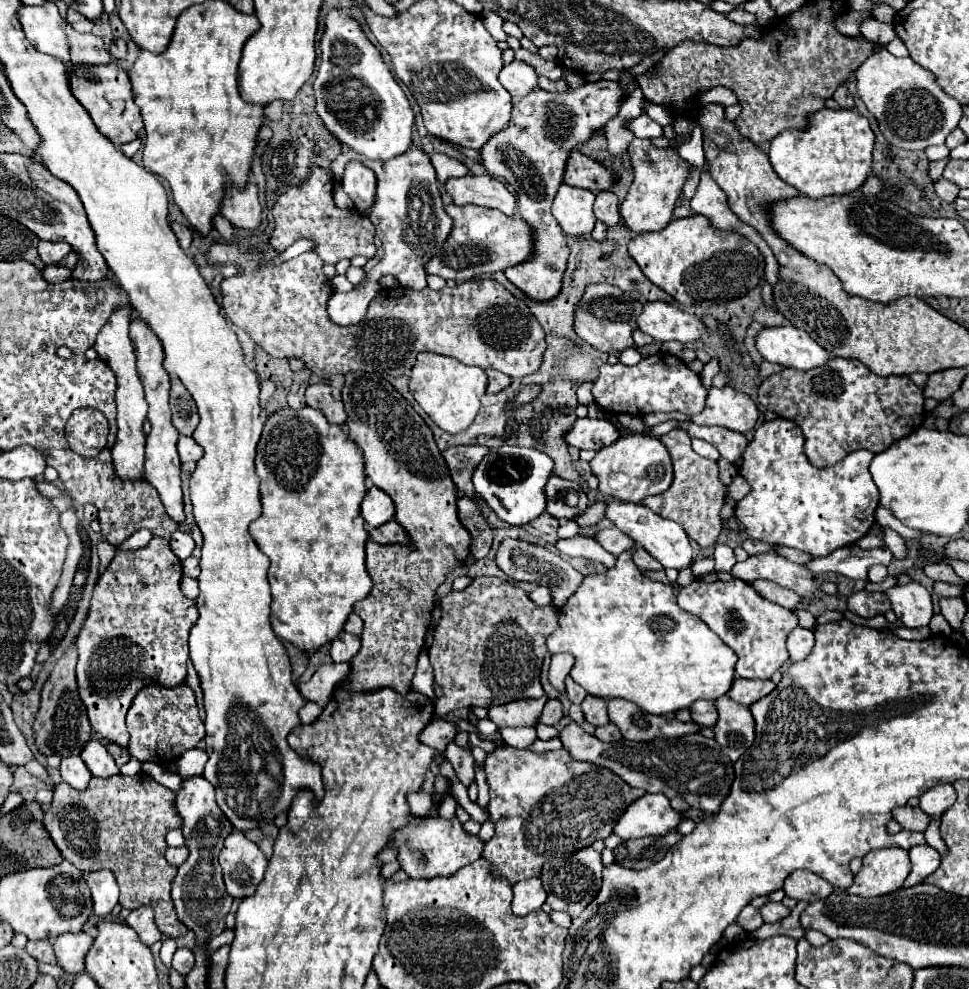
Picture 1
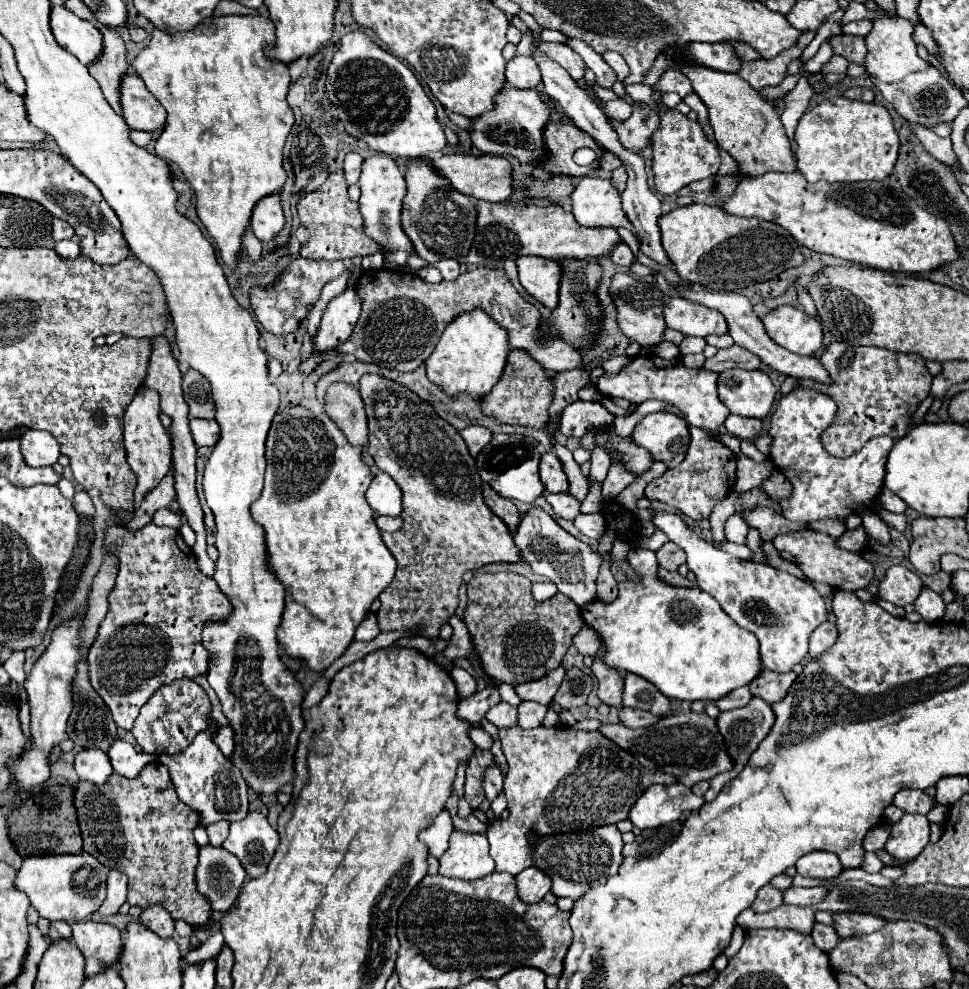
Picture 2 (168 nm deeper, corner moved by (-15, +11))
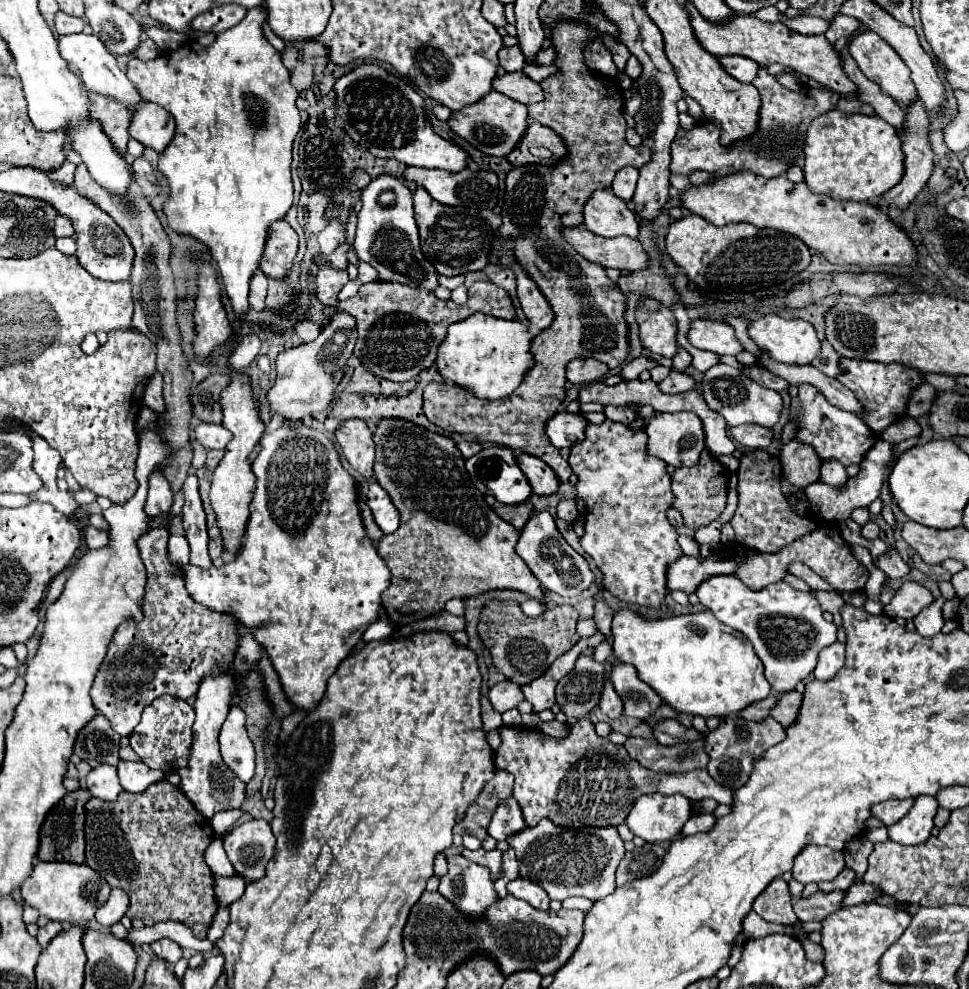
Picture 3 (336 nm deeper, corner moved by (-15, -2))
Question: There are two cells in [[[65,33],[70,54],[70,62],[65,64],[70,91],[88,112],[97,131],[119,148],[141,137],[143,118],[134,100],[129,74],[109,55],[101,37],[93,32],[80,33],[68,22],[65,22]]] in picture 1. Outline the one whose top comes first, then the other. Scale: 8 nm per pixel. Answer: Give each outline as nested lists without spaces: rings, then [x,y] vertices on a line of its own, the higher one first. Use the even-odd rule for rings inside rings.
[[[65,22],[70,62],[73,64],[103,65],[113,61],[106,50],[105,42],[93,32],[80,33]]]
[[[113,60],[103,65],[66,63],[68,82],[76,102],[88,112],[97,131],[108,138],[116,147],[135,141],[144,133],[143,118],[132,92],[129,74],[122,65]]]

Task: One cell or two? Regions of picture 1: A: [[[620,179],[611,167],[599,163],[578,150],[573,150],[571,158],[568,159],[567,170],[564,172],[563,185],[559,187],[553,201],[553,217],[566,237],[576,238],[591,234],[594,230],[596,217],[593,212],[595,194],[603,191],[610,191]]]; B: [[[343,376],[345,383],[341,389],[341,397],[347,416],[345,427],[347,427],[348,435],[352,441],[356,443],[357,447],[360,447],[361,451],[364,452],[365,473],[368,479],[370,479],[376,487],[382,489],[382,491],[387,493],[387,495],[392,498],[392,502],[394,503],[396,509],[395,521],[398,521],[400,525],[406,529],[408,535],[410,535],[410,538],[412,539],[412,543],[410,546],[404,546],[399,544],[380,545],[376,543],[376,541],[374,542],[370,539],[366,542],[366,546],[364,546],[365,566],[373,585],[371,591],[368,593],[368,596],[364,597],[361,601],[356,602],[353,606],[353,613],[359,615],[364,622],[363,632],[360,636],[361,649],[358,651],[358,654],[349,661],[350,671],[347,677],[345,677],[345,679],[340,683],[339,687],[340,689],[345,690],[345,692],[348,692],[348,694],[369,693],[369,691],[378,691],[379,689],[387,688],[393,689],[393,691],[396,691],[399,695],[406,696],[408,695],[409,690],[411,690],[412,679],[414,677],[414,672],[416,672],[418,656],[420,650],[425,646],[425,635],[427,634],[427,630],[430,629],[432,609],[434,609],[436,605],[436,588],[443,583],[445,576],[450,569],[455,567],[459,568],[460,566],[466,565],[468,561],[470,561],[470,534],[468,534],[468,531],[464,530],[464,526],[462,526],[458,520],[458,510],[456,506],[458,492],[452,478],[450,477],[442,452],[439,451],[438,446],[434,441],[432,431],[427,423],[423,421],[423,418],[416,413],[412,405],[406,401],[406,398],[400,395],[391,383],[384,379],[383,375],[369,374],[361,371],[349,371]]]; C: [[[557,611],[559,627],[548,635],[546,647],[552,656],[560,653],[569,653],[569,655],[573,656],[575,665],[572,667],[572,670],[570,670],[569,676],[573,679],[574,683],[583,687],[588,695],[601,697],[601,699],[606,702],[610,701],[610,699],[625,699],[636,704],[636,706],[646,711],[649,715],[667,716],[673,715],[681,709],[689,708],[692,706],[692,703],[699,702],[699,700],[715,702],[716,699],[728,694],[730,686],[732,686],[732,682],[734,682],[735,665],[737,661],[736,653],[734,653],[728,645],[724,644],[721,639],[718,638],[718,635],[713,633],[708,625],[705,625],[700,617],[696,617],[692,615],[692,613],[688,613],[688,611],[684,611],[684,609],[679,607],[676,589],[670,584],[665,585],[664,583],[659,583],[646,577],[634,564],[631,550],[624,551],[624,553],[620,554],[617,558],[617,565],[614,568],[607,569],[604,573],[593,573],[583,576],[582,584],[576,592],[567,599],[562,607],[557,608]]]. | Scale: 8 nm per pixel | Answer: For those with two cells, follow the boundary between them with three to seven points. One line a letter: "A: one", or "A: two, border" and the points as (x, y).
A: two, border (563, 184), (587, 188), (594, 194)
B: one
C: one

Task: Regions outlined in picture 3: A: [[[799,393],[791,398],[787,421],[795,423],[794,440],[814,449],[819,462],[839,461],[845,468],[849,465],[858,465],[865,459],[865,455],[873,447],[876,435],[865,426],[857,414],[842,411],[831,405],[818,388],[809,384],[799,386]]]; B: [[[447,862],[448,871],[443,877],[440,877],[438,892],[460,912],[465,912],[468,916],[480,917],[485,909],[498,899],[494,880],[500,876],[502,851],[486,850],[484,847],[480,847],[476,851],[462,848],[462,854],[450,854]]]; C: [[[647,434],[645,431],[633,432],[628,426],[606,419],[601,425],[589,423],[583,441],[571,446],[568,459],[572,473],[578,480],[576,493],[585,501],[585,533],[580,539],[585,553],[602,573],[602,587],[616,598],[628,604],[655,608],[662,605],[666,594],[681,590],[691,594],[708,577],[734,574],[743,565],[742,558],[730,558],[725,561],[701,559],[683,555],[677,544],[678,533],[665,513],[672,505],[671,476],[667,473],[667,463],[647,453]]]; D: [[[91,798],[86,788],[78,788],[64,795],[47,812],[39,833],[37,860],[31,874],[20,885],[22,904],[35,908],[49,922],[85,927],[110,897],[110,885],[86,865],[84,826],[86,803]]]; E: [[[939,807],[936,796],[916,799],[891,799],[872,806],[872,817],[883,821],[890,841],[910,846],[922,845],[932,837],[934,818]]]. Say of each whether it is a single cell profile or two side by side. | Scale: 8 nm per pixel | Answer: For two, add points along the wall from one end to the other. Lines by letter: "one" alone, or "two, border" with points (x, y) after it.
A: one
B: two, border (461, 854), (474, 862), (486, 866), (494, 879)
C: two, border (682, 555), (677, 556), (666, 567), (665, 585), (669, 592)
D: two, border (37, 859), (61, 861), (85, 864)
E: two, border (914, 799), (909, 810), (887, 827)

